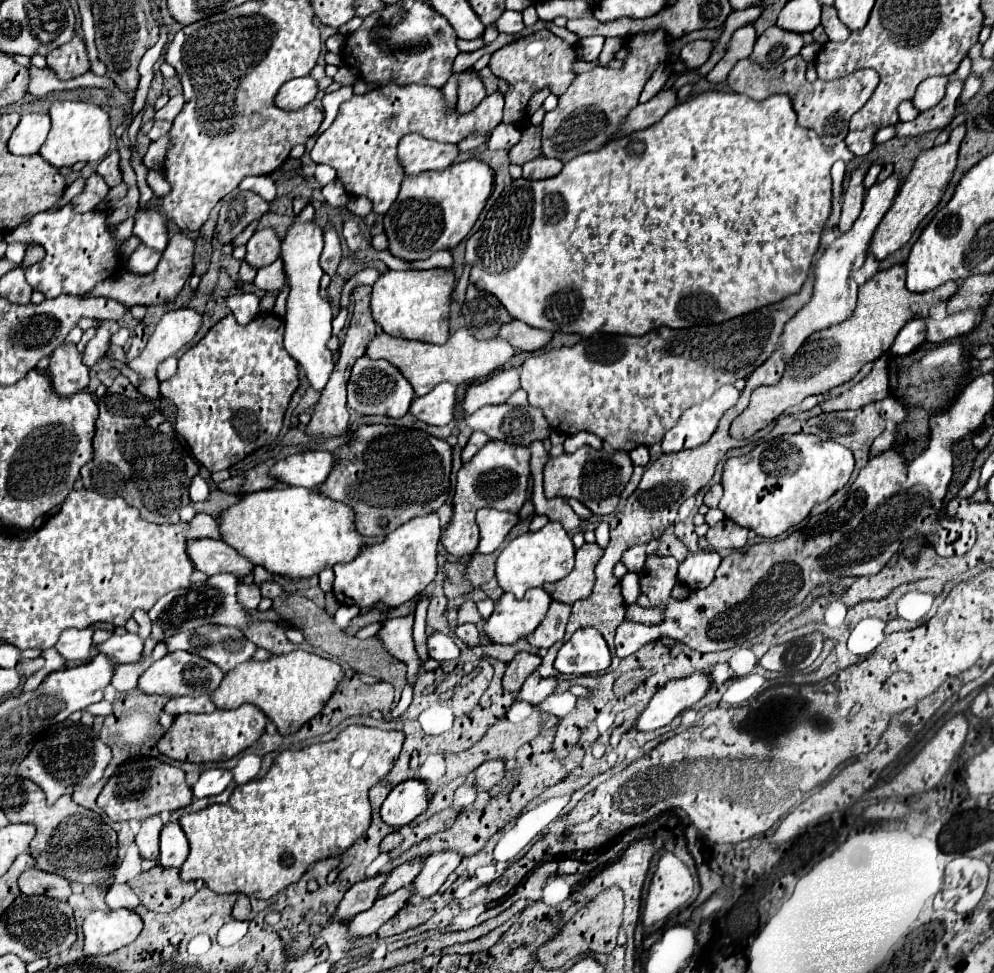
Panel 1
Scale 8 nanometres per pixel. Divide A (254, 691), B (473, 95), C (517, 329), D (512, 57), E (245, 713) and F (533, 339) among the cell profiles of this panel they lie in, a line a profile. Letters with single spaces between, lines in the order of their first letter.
A
B
C F
D
E

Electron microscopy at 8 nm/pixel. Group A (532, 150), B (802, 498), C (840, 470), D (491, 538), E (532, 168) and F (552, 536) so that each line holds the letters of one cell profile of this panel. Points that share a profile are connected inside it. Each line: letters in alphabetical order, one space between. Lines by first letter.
A
B C
D
E
F

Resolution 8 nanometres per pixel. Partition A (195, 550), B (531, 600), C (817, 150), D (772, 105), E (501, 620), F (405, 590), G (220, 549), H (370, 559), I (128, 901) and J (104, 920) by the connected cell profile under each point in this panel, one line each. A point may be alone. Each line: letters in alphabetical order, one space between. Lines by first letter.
A G
B E
C D
F H
I
J

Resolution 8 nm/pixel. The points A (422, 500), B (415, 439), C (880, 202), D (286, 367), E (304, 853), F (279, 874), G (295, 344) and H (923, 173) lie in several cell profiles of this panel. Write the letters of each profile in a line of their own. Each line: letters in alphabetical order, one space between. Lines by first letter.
A B
C
D
E F
G
H

